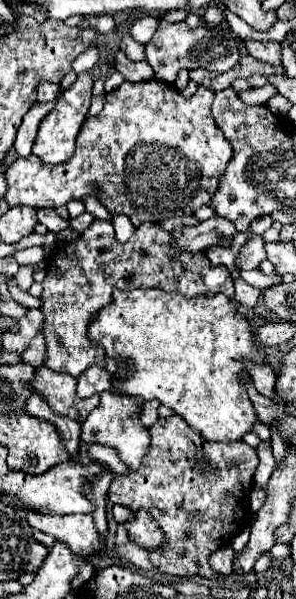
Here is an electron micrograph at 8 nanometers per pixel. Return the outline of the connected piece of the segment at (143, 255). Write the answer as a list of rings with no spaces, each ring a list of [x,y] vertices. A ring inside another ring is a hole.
[[[94,219],[92,225],[86,231],[82,231],[76,241],[70,241],[68,245],[66,245],[66,241],[58,241],[56,247],[50,251],[50,257],[46,259],[46,273],[48,275],[42,281],[44,291],[40,295],[40,301],[42,301],[40,309],[46,317],[46,321],[44,321],[46,359],[44,359],[42,367],[48,367],[58,373],[70,373],[72,377],[78,377],[90,365],[104,367],[104,349],[86,337],[86,327],[94,319],[96,311],[110,303],[114,289],[128,291],[128,289],[136,289],[136,287],[162,287],[164,291],[180,291],[188,299],[196,297],[196,295],[208,295],[208,293],[224,293],[228,297],[234,295],[234,283],[232,283],[232,277],[225,266],[212,266],[204,251],[192,255],[188,251],[178,251],[178,247],[172,247],[172,243],[174,243],[172,231],[162,229],[158,223],[156,225],[142,223],[142,227],[136,229],[136,233],[130,237],[130,241],[118,243],[118,239],[114,239],[112,223],[102,221],[102,219]],[[180,255],[194,257],[196,265],[194,267],[178,265],[178,259],[182,259]]]

